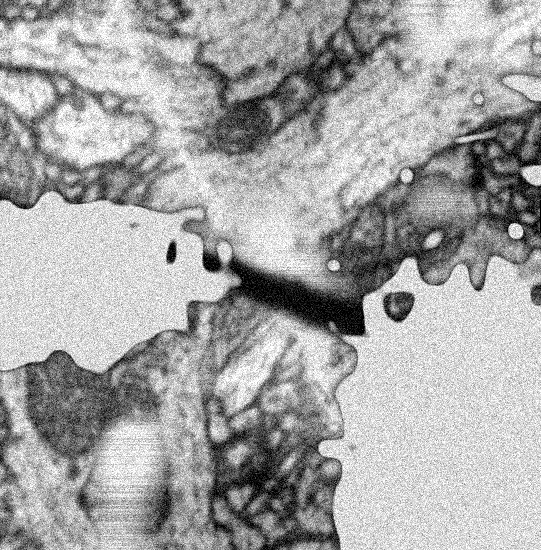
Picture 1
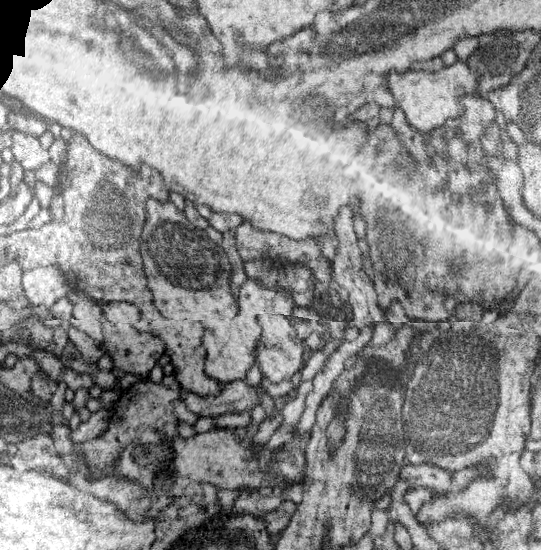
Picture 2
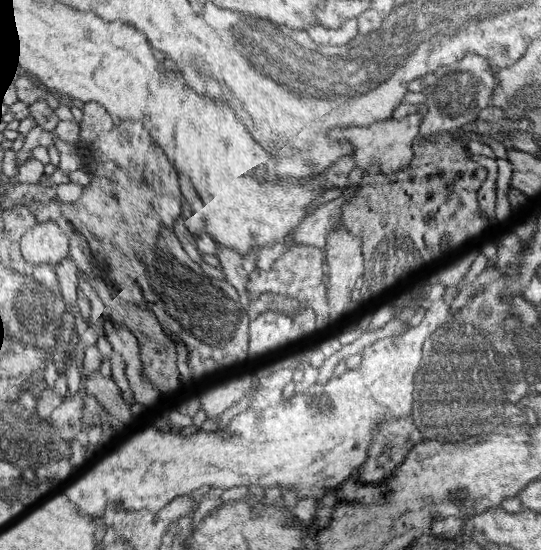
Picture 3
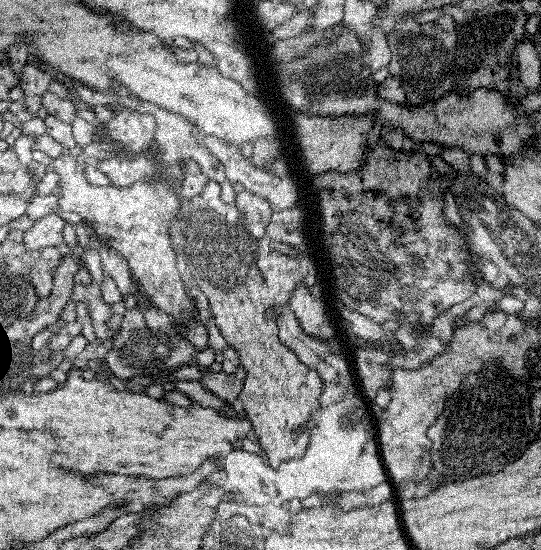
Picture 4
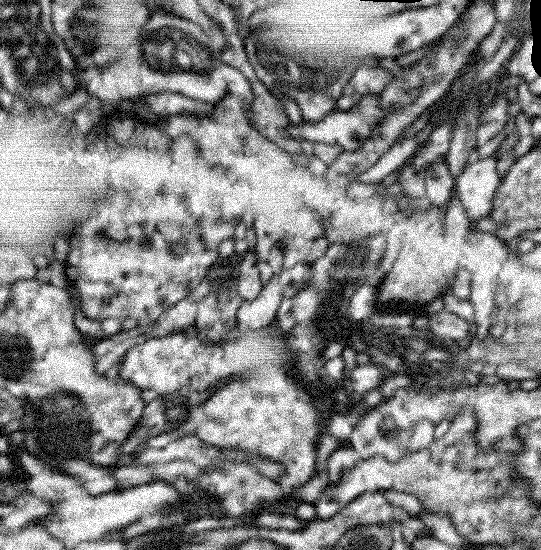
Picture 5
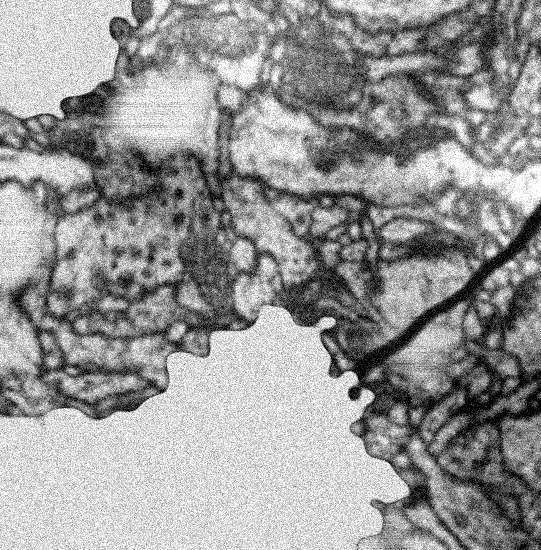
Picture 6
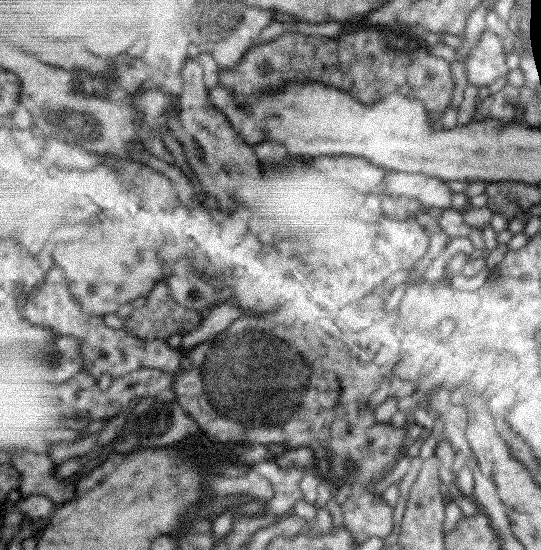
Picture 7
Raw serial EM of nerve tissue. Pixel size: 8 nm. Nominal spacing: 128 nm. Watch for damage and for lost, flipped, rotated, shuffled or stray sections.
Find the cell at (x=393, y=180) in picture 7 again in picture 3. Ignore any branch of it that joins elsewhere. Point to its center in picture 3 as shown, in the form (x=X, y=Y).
(x=297, y=274)

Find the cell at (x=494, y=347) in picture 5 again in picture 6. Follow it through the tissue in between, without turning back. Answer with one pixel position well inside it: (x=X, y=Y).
(x=478, y=382)

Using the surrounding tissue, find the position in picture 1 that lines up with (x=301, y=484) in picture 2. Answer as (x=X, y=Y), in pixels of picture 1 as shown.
(x=211, y=499)

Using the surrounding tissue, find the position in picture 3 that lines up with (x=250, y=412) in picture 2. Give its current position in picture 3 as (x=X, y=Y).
(x=248, y=419)

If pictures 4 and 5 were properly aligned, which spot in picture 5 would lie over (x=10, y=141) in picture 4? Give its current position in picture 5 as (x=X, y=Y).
(x=536, y=150)

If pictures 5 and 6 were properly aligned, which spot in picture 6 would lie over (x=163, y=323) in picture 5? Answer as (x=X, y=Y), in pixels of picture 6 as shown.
(x=146, y=318)

